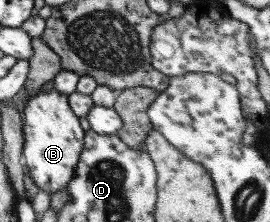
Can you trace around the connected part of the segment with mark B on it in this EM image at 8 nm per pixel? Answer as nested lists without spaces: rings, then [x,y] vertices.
[[[50,87],[30,97],[23,112],[23,158],[24,164],[29,168],[28,173],[32,176],[34,184],[49,192],[51,195],[57,190],[66,189],[68,182],[76,174],[76,165],[80,160],[84,148],[85,130],[80,125],[80,117],[70,108],[69,96]]]

